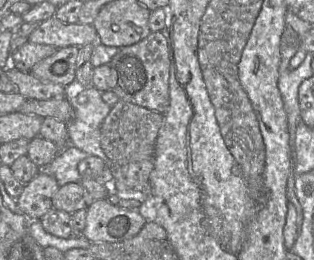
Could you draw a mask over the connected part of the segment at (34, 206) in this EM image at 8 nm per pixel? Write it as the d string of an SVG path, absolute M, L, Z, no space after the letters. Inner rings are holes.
M40 171L25 184L22 194L16 199L21 213L30 220L39 220L53 208L52 197L59 187L53 176Z

